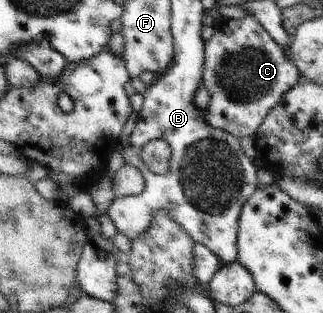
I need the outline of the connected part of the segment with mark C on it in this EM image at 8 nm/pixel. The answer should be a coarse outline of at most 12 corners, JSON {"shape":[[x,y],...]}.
{"shape":[[257,19],[204,45],[207,123],[253,138],[300,83]]}

